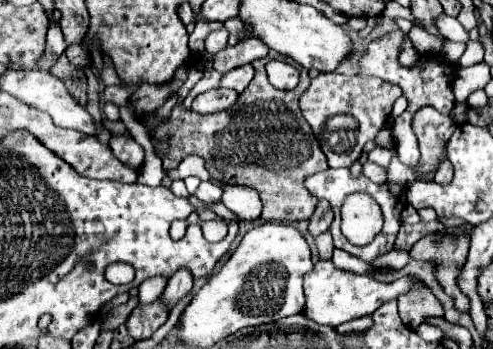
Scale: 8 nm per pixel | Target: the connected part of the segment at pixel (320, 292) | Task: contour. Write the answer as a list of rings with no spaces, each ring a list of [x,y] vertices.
[[[318,261],[310,273],[304,275],[304,293],[306,293],[306,307],[304,315],[314,319],[316,323],[338,327],[340,323],[346,323],[350,319],[370,315],[374,313],[382,303],[390,299],[398,299],[398,295],[406,295],[406,291],[412,291],[416,285],[414,275],[400,277],[392,283],[382,283],[370,277],[360,277],[348,271],[340,271],[332,265],[332,261]]]

